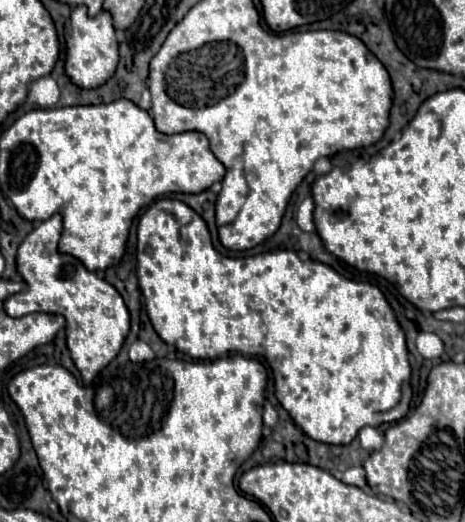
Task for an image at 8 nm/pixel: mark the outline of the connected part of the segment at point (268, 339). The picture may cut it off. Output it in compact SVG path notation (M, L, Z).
M160 198L148 210L142 214L138 224L138 282L140 290L146 298L146 310L150 316L150 322L158 336L176 346L178 350L186 352L192 358L198 360L214 360L220 358L226 352L240 352L246 356L264 358L272 370L276 380L276 398L278 402L290 412L296 426L300 426L310 438L326 444L350 444L360 428L364 426L380 426L384 422L396 422L406 416L410 402L412 402L412 368L408 362L408 348L406 348L406 336L400 328L388 300L380 292L378 286L370 282L354 282L344 276L340 276L334 268L318 262L318 260L300 260L294 250L278 250L278 252L266 252L258 256L246 256L246 258L228 258L214 250L210 230L202 216L198 216L188 204L174 200L174 198Z

